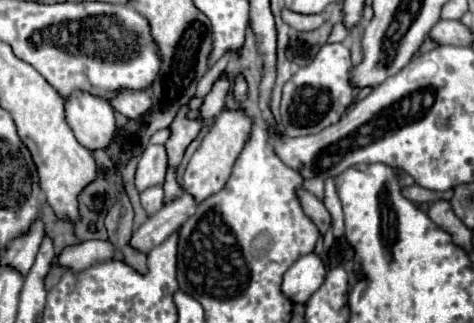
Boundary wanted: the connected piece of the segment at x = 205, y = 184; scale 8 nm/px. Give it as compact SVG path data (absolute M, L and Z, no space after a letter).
M224 110L212 122L212 126L208 128L206 136L200 142L200 148L194 152L194 156L186 166L186 172L182 174L182 186L196 198L196 202L202 202L208 196L220 192L220 188L224 188L228 176L232 174L234 162L238 160L244 144L250 138L250 130L252 130L252 118L246 116L246 112L242 110Z

